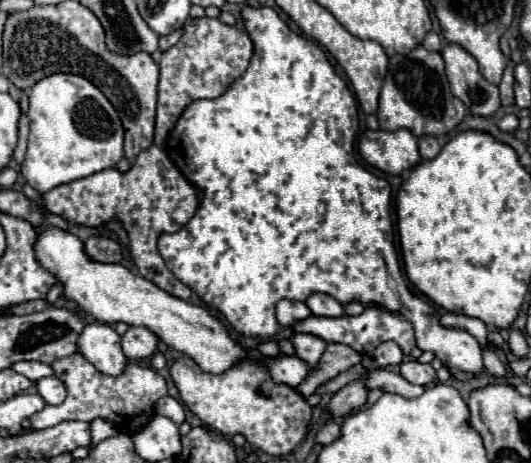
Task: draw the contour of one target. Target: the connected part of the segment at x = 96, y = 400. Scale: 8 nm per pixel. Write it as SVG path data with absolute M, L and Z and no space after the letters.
M70 354L62 360L56 360L52 364L52 370L54 370L54 376L60 378L66 386L66 400L58 406L44 406L44 410L34 414L30 418L32 430L44 430L64 420L92 422L96 418L106 418L120 426L124 418L130 418L130 420L136 420L136 426L132 422L132 432L138 432L154 416L154 404L168 394L164 378L156 370L142 368L138 364L128 364L124 372L114 378L114 376L106 376L98 372L80 354Z

